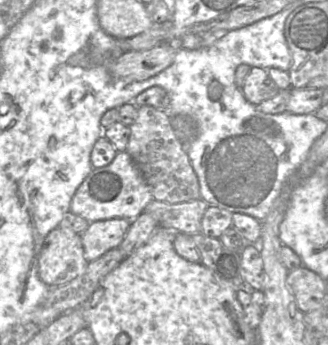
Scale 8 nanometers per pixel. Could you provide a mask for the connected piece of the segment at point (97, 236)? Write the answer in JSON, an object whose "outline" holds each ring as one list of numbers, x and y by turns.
{"outline":[[125,218,91,221,88,228,80,234,88,263,117,248,123,241,131,221]]}

